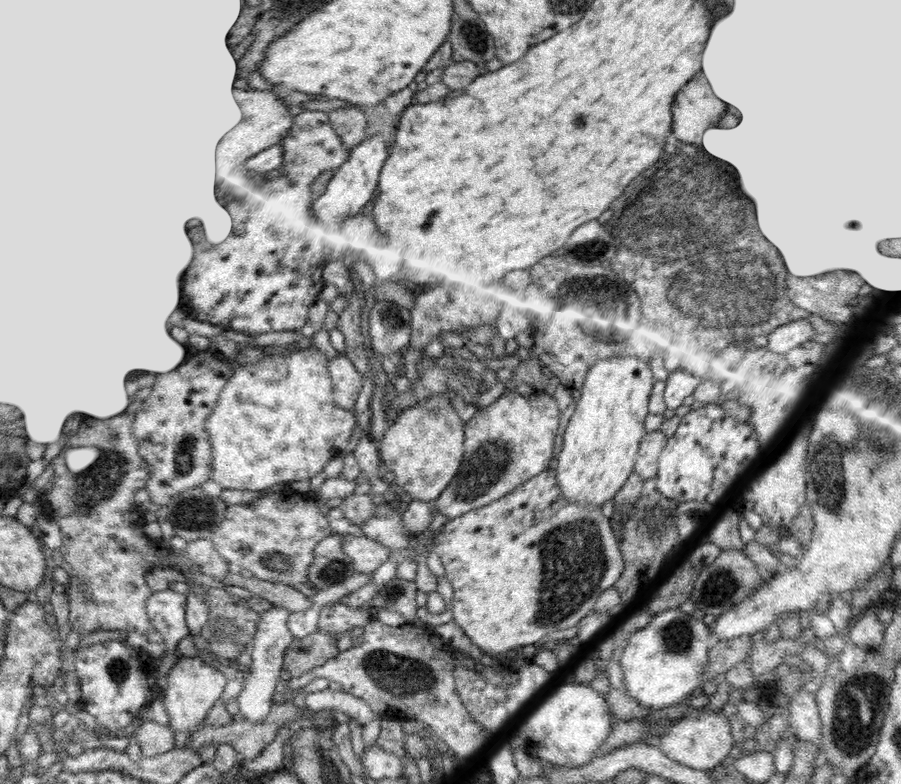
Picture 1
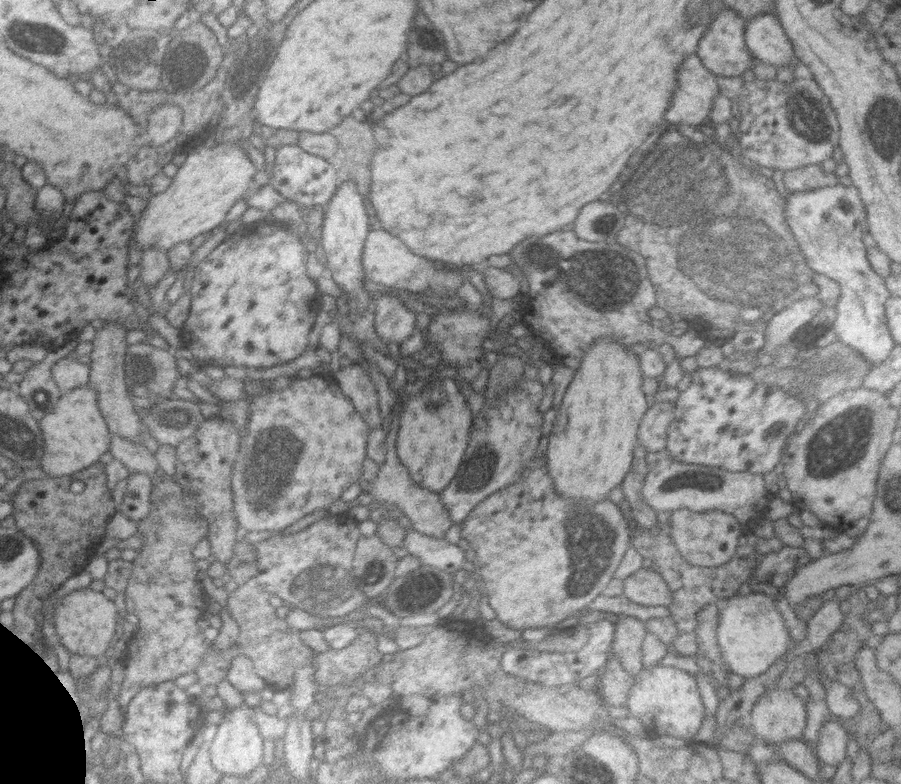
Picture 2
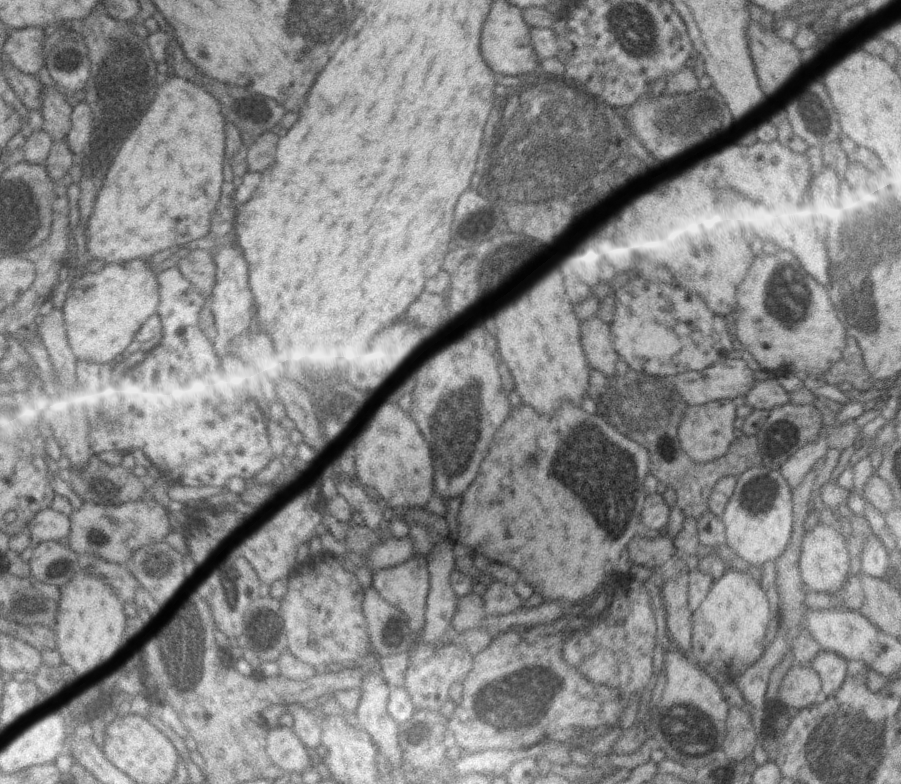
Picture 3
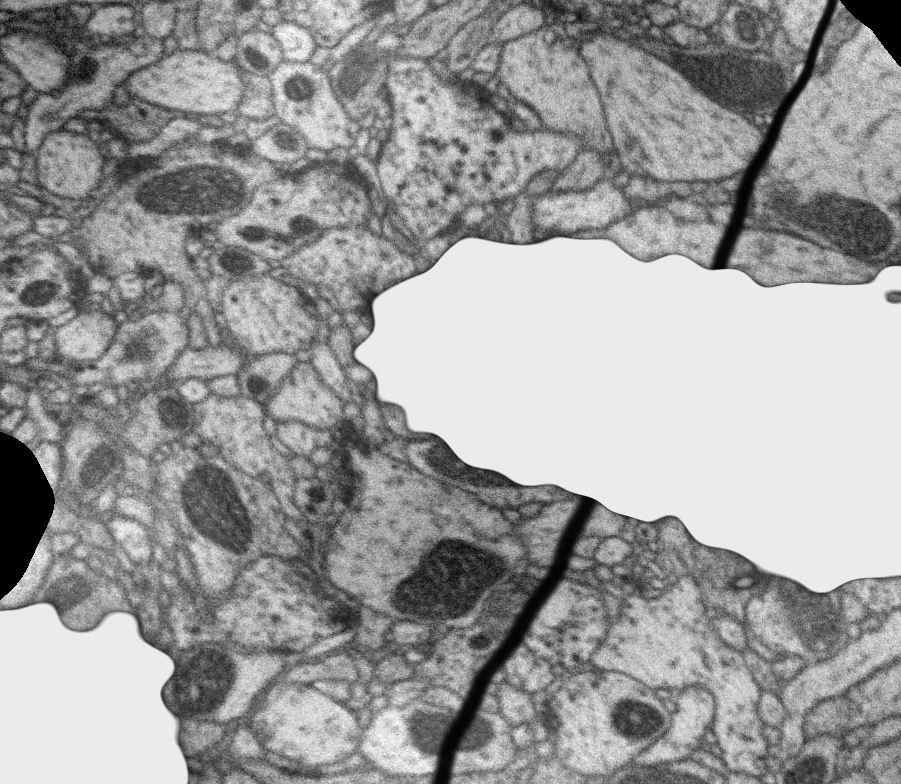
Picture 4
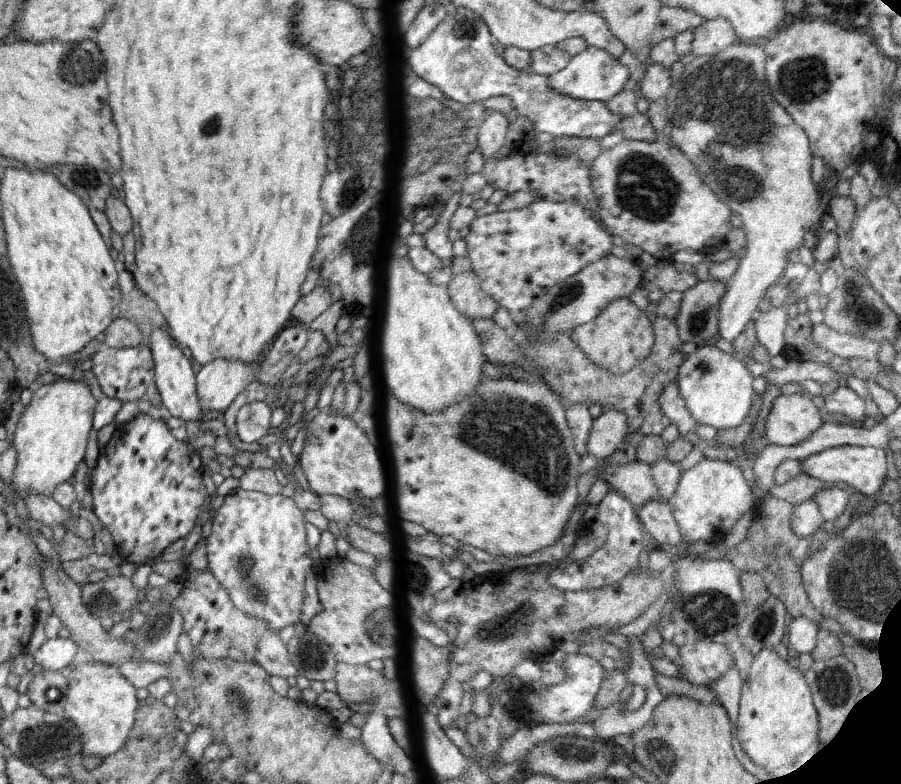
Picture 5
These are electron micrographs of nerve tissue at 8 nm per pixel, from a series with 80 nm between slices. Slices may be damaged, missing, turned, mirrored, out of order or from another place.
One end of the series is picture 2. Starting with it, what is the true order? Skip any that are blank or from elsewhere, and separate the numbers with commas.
2, 5, 1, 3, 4

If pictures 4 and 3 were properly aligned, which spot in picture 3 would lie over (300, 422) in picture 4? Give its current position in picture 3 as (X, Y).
(425, 599)

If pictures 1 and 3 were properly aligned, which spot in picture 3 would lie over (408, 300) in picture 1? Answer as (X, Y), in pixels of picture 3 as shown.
(346, 374)

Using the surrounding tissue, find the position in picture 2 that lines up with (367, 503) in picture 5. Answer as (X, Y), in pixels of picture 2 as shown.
(417, 494)

